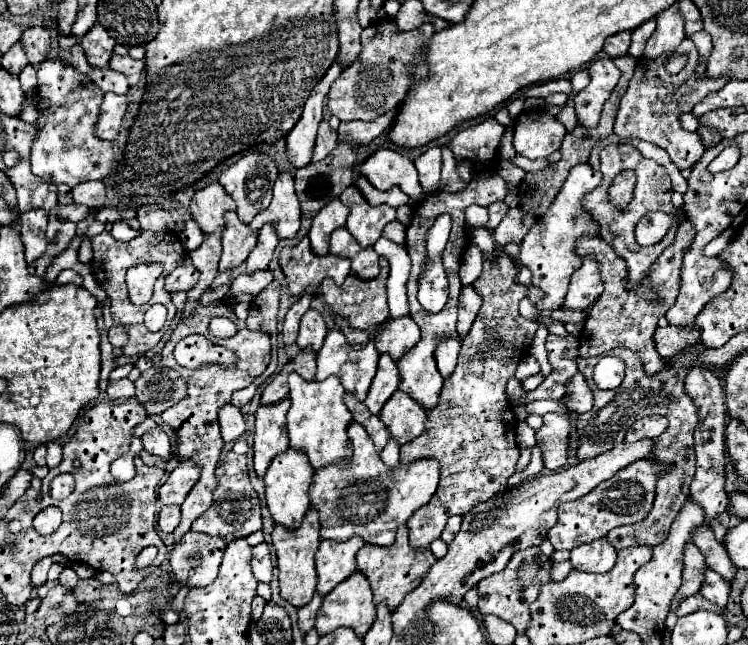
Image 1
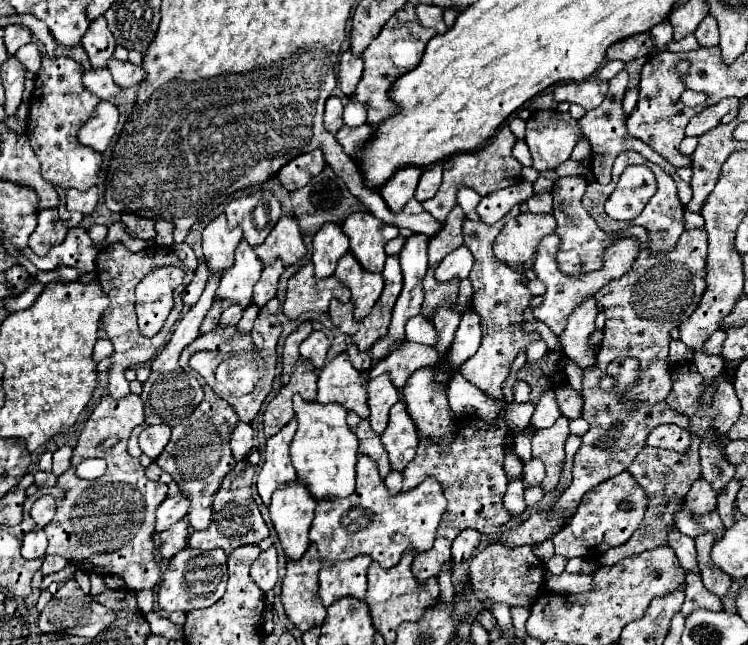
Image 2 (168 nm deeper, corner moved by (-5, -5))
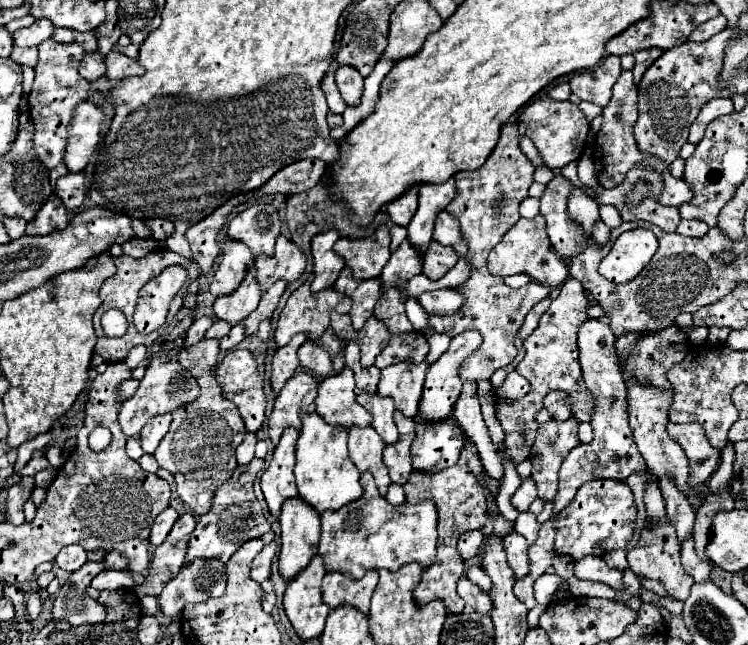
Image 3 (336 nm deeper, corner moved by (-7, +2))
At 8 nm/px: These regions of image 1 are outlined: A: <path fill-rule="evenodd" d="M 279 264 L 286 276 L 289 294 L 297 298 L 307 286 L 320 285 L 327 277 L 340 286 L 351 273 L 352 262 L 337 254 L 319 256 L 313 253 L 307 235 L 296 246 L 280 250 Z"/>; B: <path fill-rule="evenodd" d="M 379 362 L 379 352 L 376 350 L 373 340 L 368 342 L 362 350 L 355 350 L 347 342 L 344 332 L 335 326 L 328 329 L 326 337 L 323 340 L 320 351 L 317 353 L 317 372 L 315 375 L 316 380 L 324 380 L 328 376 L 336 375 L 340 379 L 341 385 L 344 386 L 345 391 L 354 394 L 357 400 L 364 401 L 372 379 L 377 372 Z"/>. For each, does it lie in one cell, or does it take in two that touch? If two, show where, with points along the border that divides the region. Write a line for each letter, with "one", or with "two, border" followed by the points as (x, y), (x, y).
A: one
B: one

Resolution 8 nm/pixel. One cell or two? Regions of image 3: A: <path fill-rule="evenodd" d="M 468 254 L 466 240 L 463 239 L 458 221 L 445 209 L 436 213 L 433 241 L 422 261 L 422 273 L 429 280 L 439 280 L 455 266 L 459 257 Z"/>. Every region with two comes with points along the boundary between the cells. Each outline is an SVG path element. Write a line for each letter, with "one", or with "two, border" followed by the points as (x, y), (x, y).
A: two, border (433, 239), (443, 244), (449, 244), (459, 256)

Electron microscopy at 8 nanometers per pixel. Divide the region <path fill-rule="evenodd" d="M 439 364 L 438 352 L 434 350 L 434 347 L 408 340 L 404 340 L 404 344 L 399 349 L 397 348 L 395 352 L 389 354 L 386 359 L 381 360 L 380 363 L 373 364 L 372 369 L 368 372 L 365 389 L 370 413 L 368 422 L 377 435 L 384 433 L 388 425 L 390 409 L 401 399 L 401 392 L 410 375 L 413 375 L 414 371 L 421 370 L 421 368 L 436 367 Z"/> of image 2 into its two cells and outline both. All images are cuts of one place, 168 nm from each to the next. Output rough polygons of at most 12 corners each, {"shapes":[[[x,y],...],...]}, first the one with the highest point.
{"shapes":[[[414,341],[380,363],[368,380],[389,375],[400,393],[410,375],[440,364],[438,352]],[[386,374],[367,380],[368,422],[377,435],[401,393]]]}

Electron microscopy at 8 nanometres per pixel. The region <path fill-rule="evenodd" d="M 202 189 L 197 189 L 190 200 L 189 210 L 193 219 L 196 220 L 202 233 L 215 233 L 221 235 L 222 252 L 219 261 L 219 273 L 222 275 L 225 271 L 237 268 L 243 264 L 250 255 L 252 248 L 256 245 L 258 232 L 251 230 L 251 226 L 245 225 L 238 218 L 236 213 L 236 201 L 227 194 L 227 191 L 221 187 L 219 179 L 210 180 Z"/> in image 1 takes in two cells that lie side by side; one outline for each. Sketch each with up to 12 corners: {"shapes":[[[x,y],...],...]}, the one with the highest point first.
{"shapes":[[[219,179],[197,189],[189,210],[202,233],[221,235],[236,201]],[[228,210],[221,232],[219,273],[243,264],[258,232]]]}

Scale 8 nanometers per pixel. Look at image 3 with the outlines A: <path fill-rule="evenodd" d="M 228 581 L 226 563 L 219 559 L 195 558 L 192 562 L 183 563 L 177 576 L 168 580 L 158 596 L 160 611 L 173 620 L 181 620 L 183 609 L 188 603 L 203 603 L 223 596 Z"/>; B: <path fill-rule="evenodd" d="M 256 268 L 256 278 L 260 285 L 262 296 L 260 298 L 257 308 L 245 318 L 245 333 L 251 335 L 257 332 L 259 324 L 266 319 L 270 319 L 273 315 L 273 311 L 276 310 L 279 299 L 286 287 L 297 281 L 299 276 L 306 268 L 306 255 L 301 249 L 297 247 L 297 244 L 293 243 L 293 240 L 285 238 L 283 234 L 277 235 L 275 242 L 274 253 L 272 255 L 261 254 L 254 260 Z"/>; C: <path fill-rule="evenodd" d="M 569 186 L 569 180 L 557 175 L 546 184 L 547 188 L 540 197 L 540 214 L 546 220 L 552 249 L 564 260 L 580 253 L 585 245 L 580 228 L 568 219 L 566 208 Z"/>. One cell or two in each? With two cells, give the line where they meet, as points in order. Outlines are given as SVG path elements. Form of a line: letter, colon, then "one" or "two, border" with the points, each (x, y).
A: one
B: two, border (287, 285), (280, 278), (262, 293)
C: one

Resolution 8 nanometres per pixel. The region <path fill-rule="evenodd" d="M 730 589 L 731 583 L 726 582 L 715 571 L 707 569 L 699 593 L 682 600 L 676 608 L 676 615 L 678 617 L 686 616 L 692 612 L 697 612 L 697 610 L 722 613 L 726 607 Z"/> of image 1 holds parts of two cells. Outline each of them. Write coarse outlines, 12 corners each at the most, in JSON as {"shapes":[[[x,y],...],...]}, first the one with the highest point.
{"shapes":[[[705,570],[699,593],[706,601],[726,607],[731,583]],[[698,593],[682,600],[678,617],[697,610],[722,613],[717,604]]]}

